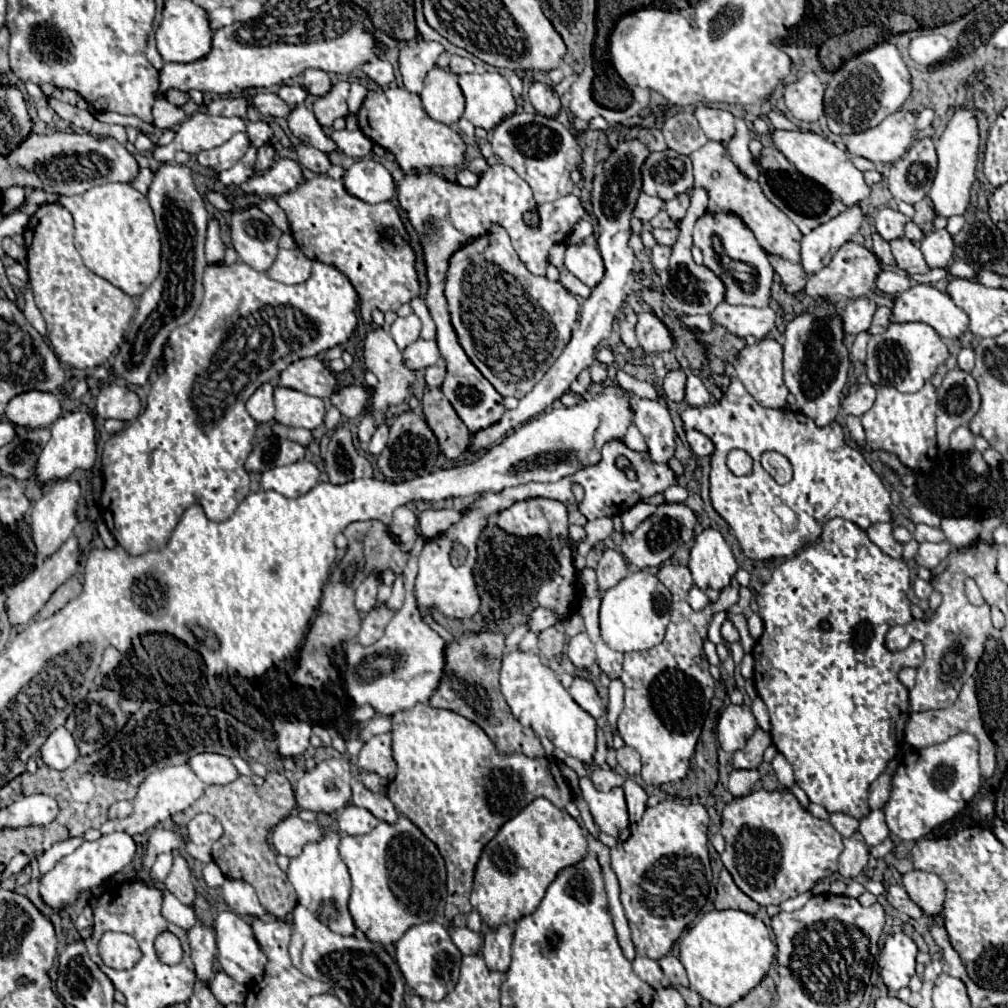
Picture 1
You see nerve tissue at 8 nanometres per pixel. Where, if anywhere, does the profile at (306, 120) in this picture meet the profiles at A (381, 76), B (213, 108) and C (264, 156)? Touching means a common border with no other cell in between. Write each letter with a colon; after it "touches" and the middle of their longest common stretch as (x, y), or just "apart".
A: apart
B: apart
C: apart

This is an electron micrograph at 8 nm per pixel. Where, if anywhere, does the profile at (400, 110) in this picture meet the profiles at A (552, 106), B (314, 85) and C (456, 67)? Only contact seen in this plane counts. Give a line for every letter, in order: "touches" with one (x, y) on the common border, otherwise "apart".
A: apart
B: apart
C: apart

